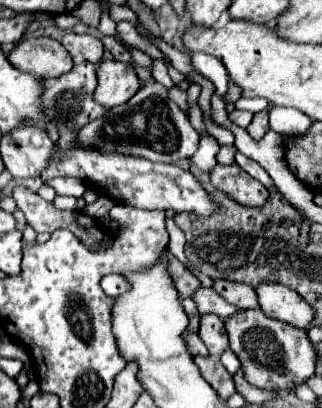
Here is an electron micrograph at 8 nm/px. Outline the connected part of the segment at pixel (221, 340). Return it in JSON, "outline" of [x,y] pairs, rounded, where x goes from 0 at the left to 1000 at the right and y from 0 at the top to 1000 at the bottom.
{"outline":[[[630,772],[624,777],[618,826],[630,831],[630,841],[649,855],[649,870],[661,870],[661,875],[686,875],[693,860],[711,850],[711,831],[705,831],[699,797],[668,772]]]}

